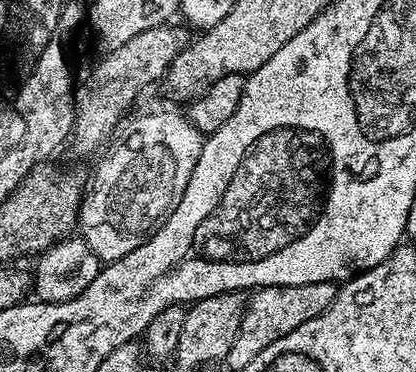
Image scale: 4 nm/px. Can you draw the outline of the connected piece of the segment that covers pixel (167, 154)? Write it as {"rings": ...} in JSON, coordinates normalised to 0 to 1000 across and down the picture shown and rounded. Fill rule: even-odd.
{"rings":[[[368,301],[361,312],[349,312],[320,344],[320,358],[303,371],[293,387],[281,387],[243,433],[233,441],[224,473],[219,462],[219,492],[212,497],[202,538],[195,540],[195,575],[190,583],[192,610],[224,613],[224,634],[219,632],[219,664],[245,702],[284,699],[305,683],[315,683],[315,672],[325,672],[334,661],[344,661],[344,651],[353,651],[361,632],[392,610],[401,597],[401,586],[411,586],[411,575],[421,554],[430,554],[430,543],[440,532],[440,522],[450,511],[450,489],[459,489],[459,468],[469,457],[469,446],[478,435],[478,414],[483,411],[483,390],[488,384],[488,360],[476,349],[471,336],[462,333],[452,309],[425,301]]]}

